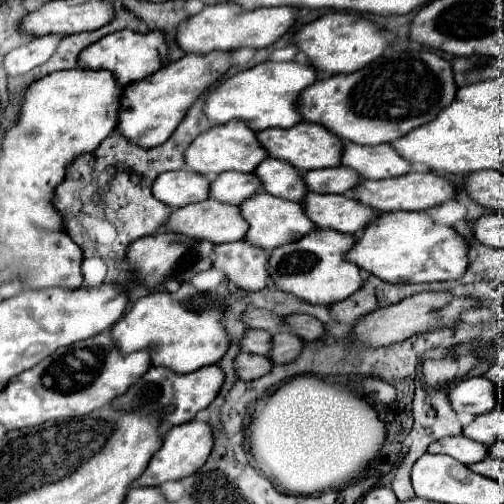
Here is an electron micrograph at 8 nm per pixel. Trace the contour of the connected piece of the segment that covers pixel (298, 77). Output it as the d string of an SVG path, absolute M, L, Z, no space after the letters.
M263 62L255 68L237 72L217 86L205 102L205 114L211 124L227 124L229 120L247 120L255 130L267 128L289 128L301 122L301 112L297 108L299 96L305 88L319 80L319 72L307 62Z

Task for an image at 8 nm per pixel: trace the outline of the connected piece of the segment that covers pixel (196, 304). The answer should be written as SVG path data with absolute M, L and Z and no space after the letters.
M191 282L181 284L177 292L153 292L139 298L131 310L111 328L119 350L129 354L153 346L153 366L167 366L177 374L195 372L201 366L217 364L229 350L229 334L223 324L225 294L199 292Z

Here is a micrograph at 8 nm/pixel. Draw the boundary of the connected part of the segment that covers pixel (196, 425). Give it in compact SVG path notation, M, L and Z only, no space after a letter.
M191 420L179 426L173 426L171 430L165 432L163 436L163 446L157 454L153 454L145 474L135 482L137 486L161 486L167 480L179 480L183 476L195 474L199 470L201 464L205 464L207 456L213 450L213 426L209 422L201 422L201 420Z

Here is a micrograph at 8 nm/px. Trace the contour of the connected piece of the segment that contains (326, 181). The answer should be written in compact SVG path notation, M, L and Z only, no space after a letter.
M347 166L319 168L303 174L309 190L317 194L349 194L361 180L361 176Z

